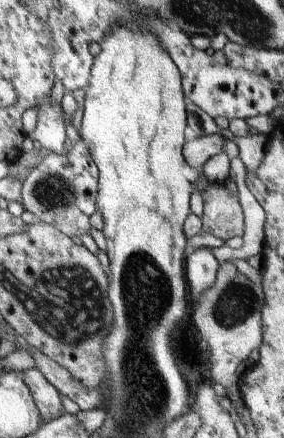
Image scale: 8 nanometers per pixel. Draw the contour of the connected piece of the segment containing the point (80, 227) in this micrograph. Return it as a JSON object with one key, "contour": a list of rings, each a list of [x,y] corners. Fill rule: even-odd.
{"contour":[[[79,139],[71,145],[67,155],[49,153],[22,182],[21,201],[24,209],[65,233],[69,237],[89,234],[90,217],[95,213],[98,190],[98,169],[87,145]]]}

